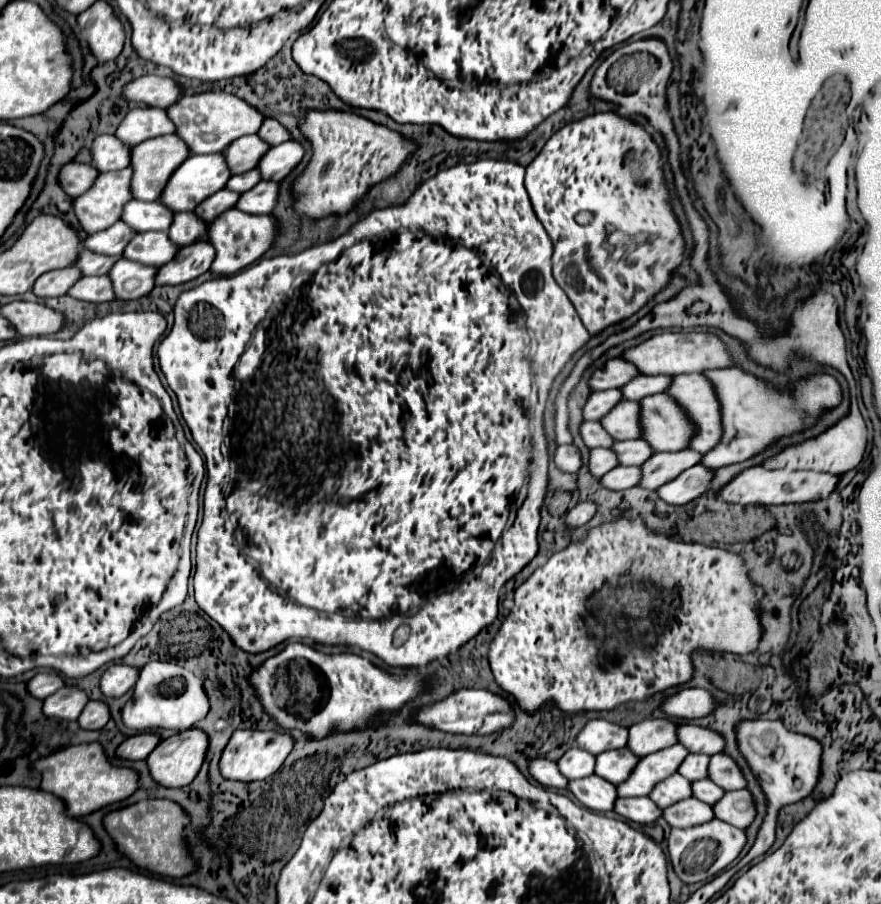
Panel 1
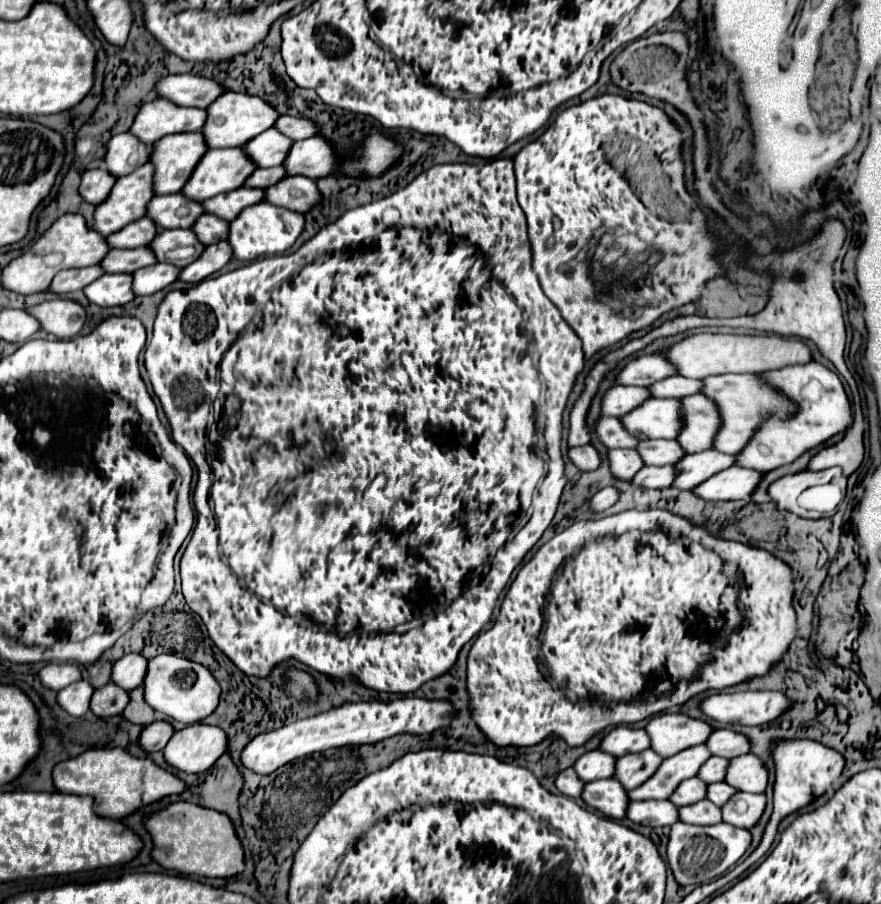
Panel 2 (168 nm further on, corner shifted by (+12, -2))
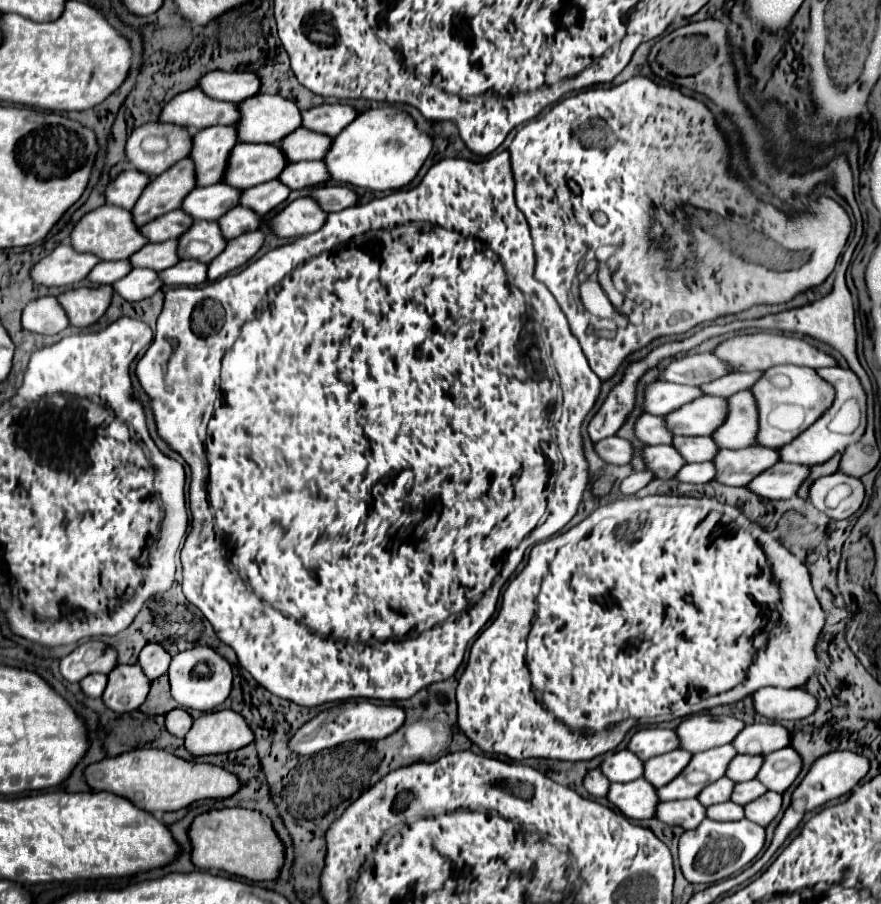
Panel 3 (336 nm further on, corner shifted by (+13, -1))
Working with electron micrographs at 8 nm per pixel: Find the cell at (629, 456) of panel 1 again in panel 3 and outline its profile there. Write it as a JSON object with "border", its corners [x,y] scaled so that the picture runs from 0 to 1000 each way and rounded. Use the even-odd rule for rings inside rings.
{"border":[[[767,482],[763,487],[763,493],[770,498],[770,502],[779,511],[801,511],[801,509],[810,507],[810,500],[815,500],[815,493],[804,482],[799,482],[799,485],[797,482],[788,482],[788,485]]]}

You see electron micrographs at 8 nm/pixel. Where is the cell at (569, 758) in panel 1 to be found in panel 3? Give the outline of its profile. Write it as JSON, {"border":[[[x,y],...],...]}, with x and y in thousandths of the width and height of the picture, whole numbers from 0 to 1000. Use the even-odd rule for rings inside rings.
{"border":[[[713,830],[690,834],[679,850],[692,865],[715,865],[729,861],[729,841]]]}

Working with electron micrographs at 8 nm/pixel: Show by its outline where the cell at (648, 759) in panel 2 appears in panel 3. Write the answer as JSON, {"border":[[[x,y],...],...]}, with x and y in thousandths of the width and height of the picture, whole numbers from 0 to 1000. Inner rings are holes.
{"border":[[[763,830],[742,838],[736,838],[731,843],[731,863],[736,863],[740,869],[751,869],[758,867],[783,841],[783,832],[774,830]]]}

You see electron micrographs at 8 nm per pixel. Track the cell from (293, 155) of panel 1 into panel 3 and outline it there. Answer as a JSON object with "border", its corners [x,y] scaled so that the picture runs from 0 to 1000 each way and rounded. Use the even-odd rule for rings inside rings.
{"border":[[[449,119],[418,122],[379,150],[365,179],[377,201],[418,210],[452,210],[479,186],[490,166],[490,153],[477,146],[470,133]]]}

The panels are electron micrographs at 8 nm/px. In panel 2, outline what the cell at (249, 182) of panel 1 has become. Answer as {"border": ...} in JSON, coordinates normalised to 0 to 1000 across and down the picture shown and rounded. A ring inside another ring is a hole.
{"border":[[[308,185],[308,187],[292,187],[283,198],[280,198],[280,207],[308,207],[312,202],[319,200],[319,196],[323,196],[326,189],[321,185]]]}

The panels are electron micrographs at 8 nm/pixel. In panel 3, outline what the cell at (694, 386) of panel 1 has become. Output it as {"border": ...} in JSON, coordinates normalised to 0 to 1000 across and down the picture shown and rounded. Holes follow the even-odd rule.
{"border":[[[897,403],[867,409],[851,434],[858,442],[860,454],[860,480],[856,491],[867,496],[883,496],[901,487],[901,482],[913,478],[942,449],[942,442],[947,442],[947,431],[935,420],[928,420],[922,407]]]}

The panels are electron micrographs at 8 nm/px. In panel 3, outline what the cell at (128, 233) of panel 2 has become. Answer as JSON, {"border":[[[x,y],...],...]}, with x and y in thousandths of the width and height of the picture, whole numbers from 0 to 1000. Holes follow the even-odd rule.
{"border":[[[198,232],[159,250],[159,257],[168,263],[168,268],[186,268],[193,263],[202,263],[211,252],[216,252],[216,248],[216,239],[207,237],[204,232]]]}

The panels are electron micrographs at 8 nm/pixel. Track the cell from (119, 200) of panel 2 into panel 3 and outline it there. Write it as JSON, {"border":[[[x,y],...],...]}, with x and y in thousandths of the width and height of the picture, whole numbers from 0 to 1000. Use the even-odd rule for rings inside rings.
{"border":[[[209,175],[163,206],[159,219],[148,230],[152,248],[166,248],[179,241],[182,237],[200,232],[207,223],[204,217],[209,217],[211,210],[216,212],[216,208],[220,208],[218,181]]]}

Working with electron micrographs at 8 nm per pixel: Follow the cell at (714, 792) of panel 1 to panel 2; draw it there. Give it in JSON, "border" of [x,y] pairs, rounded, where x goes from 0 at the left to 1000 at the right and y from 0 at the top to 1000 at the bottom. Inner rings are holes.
{"border":[[[807,866],[805,868],[805,886],[809,886],[812,890],[823,890],[834,877],[839,877],[839,873],[830,871],[830,868],[823,868],[823,866]]]}

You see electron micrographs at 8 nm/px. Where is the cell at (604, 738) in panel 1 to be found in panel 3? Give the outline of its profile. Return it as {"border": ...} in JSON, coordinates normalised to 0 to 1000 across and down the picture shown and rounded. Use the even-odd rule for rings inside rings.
{"border":[[[729,805],[715,816],[711,827],[717,834],[722,834],[726,841],[736,841],[740,836],[767,830],[770,827],[767,821],[770,819],[767,819],[763,808],[756,808],[756,805]]]}

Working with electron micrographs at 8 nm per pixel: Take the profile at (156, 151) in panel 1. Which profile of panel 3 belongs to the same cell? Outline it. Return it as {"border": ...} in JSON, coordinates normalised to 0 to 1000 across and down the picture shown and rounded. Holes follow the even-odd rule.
{"border":[[[241,139],[218,150],[218,164],[213,175],[220,179],[222,206],[238,206],[247,201],[257,173],[268,159],[268,146],[263,139]]]}

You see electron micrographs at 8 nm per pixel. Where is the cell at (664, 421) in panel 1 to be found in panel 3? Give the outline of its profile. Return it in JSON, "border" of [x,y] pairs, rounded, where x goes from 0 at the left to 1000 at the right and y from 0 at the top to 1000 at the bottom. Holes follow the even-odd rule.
{"border":[[[835,434],[824,440],[826,458],[824,465],[806,480],[815,496],[838,498],[856,491],[856,478],[860,476],[860,460],[856,451],[856,440],[851,434]]]}

